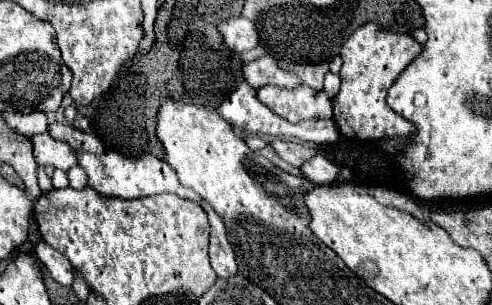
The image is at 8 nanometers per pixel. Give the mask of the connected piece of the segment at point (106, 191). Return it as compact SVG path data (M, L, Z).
M54 124L50 128L50 136L68 142L74 148L74 152L78 154L78 164L88 174L88 186L100 190L100 194L104 194L104 196L116 196L116 198L132 200L132 198L142 198L142 196L148 196L148 194L172 192L172 194L178 194L178 196L188 198L188 200L198 202L198 204L204 202L202 196L198 196L192 188L184 188L178 182L176 172L164 160L160 160L152 154L146 154L146 156L140 156L140 158L124 156L124 154L116 152L114 148L106 146L104 140L94 136L94 132L82 132L78 128L66 126L66 124Z

